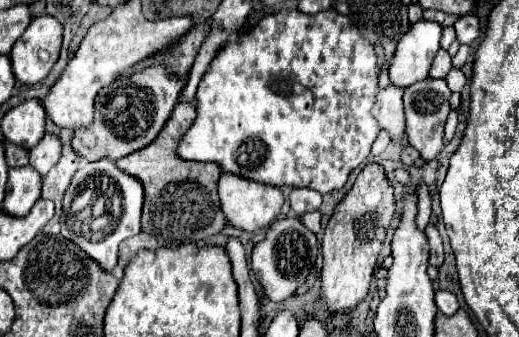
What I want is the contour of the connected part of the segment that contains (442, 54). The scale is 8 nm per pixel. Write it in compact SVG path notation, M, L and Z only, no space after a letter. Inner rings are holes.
M439 50L437 56L435 56L435 60L433 60L433 66L431 66L429 76L431 78L445 78L451 68L453 68L451 66L451 56L447 54L447 50Z

